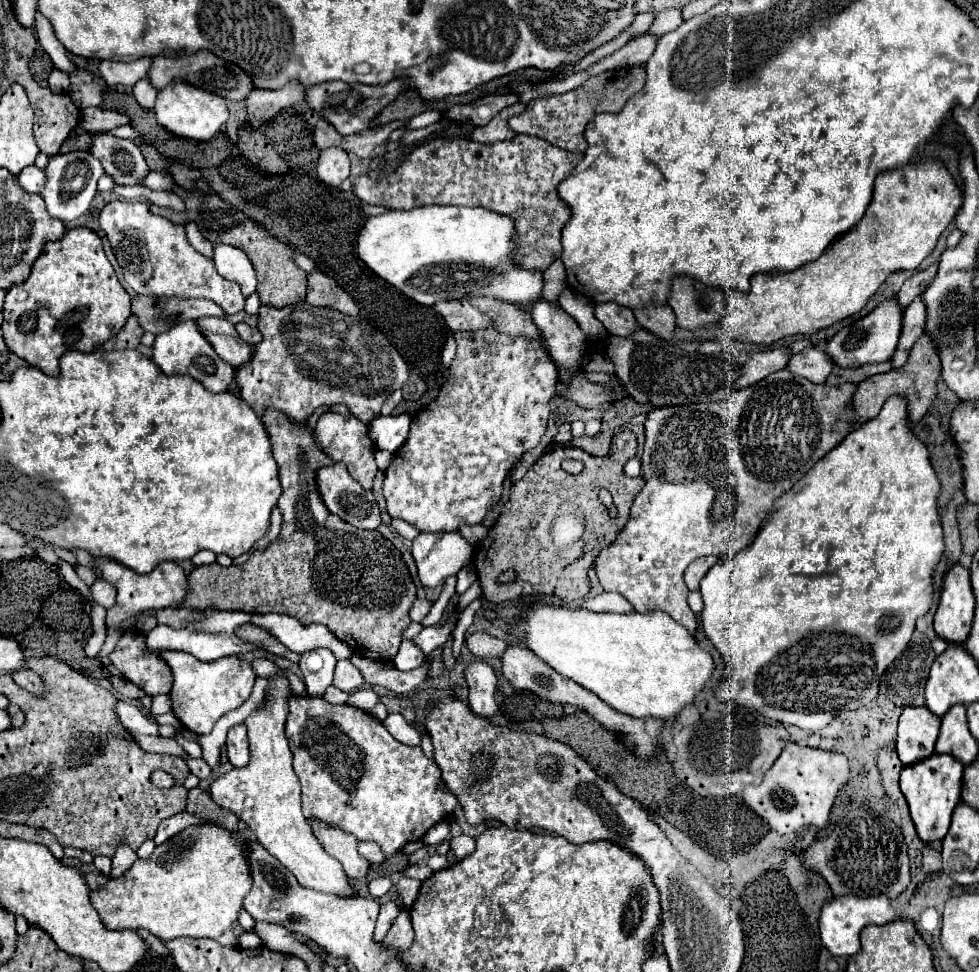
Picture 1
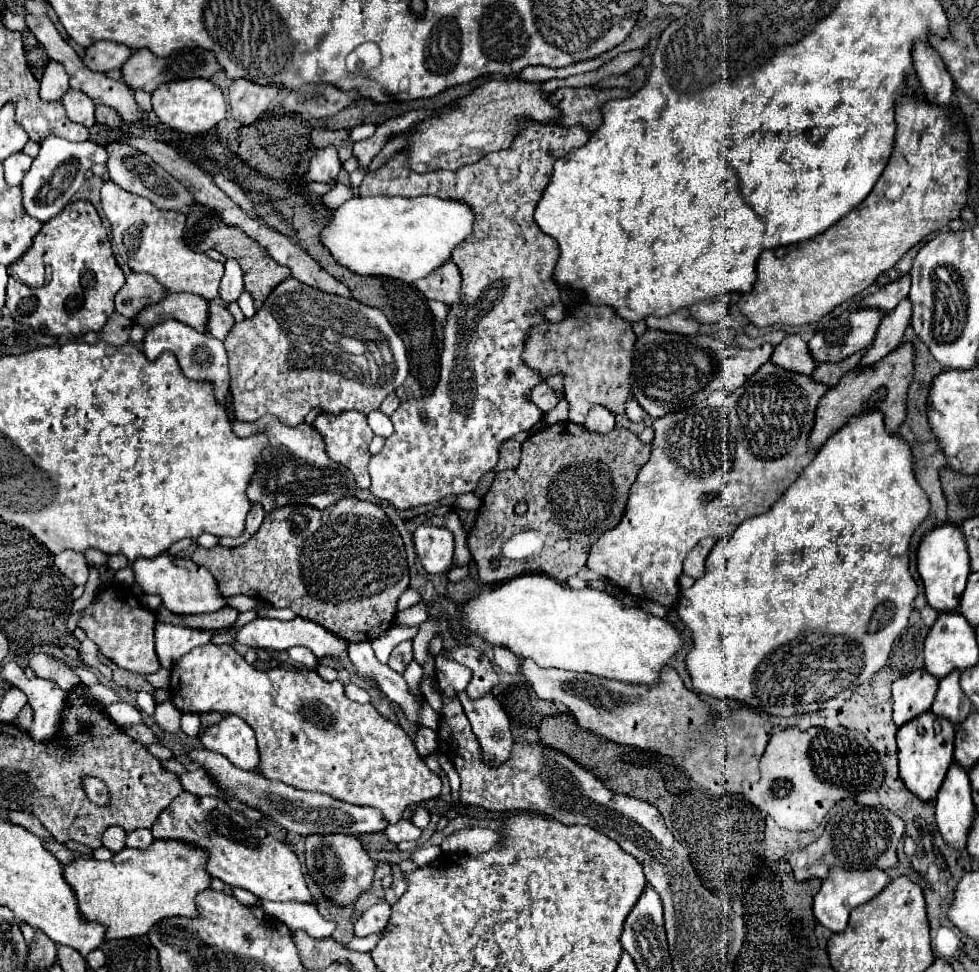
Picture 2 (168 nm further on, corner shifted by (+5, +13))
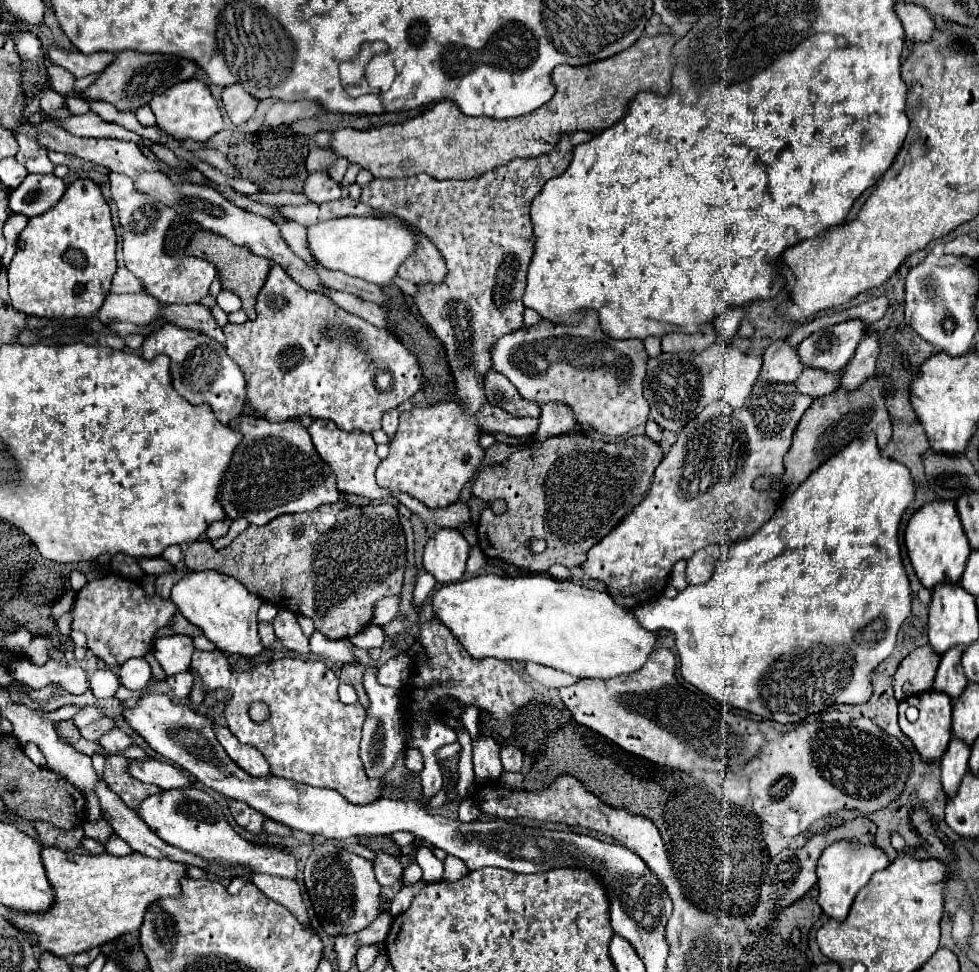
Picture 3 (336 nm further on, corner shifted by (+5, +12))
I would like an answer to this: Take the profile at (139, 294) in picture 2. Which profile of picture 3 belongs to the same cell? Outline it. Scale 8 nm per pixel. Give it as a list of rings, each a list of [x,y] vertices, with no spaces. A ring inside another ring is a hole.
[[[119,248],[119,268],[113,276],[113,282],[111,282],[111,288],[109,288],[113,294],[135,294],[135,292],[143,292],[143,286],[141,282],[135,278],[133,272],[129,272],[123,262],[121,262],[121,248]]]

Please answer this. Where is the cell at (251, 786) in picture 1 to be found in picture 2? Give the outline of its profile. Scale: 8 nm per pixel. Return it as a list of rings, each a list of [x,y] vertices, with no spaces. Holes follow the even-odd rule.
[[[195,769],[195,771],[187,771],[181,777],[181,783],[183,783],[183,789],[193,793],[193,795],[211,795],[211,797],[221,797],[223,791],[217,789],[213,783],[211,783],[211,777],[203,771],[203,769]]]

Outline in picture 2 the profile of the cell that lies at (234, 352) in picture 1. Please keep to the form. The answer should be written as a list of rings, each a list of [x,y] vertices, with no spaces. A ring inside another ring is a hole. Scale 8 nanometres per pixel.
[[[169,293],[167,299],[163,299],[157,305],[151,305],[143,313],[139,313],[135,323],[141,323],[147,329],[151,329],[155,323],[167,321],[167,319],[177,319],[181,323],[191,325],[199,333],[207,335],[209,333],[207,331],[207,307],[209,307],[209,301],[199,295]]]

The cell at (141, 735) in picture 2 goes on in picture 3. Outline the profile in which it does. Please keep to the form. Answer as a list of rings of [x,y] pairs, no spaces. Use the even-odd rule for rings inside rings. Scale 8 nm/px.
[[[99,718],[99,720],[95,720],[93,724],[89,724],[89,726],[85,726],[85,728],[81,728],[79,732],[81,732],[81,736],[83,738],[87,738],[87,740],[99,740],[105,732],[109,732],[109,730],[115,730],[117,726],[115,726],[115,722],[113,720],[109,720],[109,718]]]

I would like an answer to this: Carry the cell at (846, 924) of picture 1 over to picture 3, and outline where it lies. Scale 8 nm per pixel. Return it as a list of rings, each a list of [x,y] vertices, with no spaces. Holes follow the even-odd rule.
[[[849,840],[833,842],[821,852],[821,858],[817,864],[819,906],[827,916],[835,920],[845,920],[857,892],[869,882],[873,872],[883,870],[887,866],[889,866],[889,858],[883,852],[883,848],[879,848],[877,844],[851,844]]]

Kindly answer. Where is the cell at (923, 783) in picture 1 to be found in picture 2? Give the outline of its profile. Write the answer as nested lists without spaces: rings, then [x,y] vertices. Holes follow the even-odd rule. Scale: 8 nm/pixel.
[[[931,711],[913,719],[911,723],[905,723],[897,731],[899,777],[903,779],[905,787],[911,793],[915,793],[917,799],[923,799],[923,803],[931,803],[937,799],[937,791],[945,781],[947,771],[953,763],[953,739],[955,739],[955,727],[945,719],[939,719]]]

